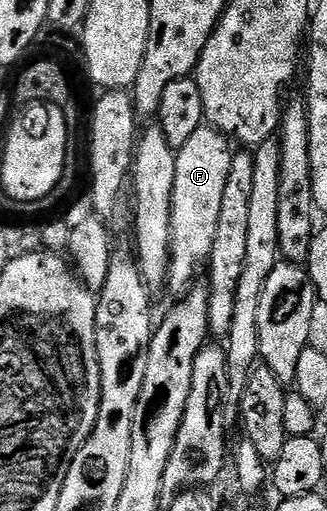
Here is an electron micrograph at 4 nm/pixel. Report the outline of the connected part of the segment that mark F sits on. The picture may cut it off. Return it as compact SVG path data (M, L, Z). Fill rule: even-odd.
M204 125L200 129L196 129L196 133L192 133L192 137L188 137L188 141L182 146L177 148L176 151L176 185L172 189L172 231L170 237L170 278L168 280L168 291L174 294L174 297L181 297L190 290L194 279L198 275L198 270L205 268L210 261L210 254L212 253L212 241L216 241L216 221L220 217L220 204L224 198L224 184L228 181L228 169L232 169L232 161L235 157L235 152L232 148L231 140L227 139L225 135L216 130L216 128L209 125Z

